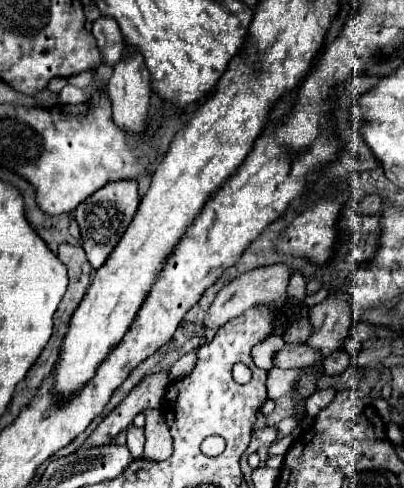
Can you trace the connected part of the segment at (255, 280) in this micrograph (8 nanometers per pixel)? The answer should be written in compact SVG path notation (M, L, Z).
M273 264L273 266L259 266L255 270L249 270L237 278L233 278L227 286L221 288L221 292L217 294L207 318L205 318L205 326L223 326L225 322L229 322L231 318L241 316L243 312L247 312L251 306L257 304L273 304L273 306L281 306L287 302L287 286L289 286L289 278L291 278L291 268L287 264Z

